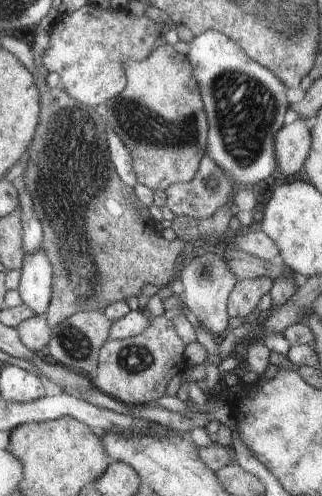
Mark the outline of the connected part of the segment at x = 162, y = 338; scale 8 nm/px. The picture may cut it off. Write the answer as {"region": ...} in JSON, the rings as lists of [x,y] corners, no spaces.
{"region":[[[166,316],[150,317],[150,324],[141,332],[141,335],[131,336],[124,340],[108,339],[99,351],[96,358],[99,369],[97,376],[92,379],[95,389],[103,392],[117,401],[123,401],[128,406],[141,405],[161,397],[167,389],[167,383],[179,373],[187,369],[184,358],[186,343],[176,332],[174,321]]]}

